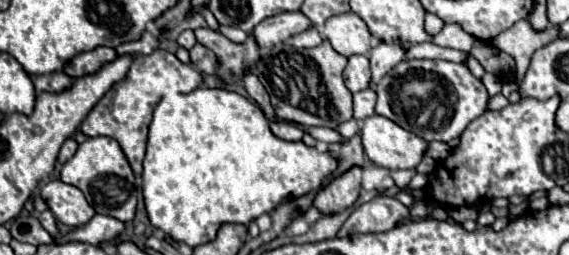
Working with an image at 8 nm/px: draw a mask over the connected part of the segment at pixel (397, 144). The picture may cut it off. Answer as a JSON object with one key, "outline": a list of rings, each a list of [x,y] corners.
{"outline":[[[381,115],[363,121],[361,139],[369,161],[387,169],[415,169],[427,151],[425,139]]]}

